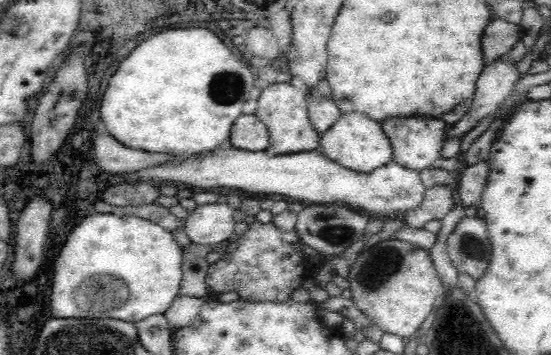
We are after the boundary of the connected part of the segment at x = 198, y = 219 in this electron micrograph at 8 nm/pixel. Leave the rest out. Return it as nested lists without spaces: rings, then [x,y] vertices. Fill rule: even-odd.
[[[227,204],[198,205],[188,213],[183,224],[185,232],[194,244],[225,245],[236,226],[232,213],[233,209]]]

